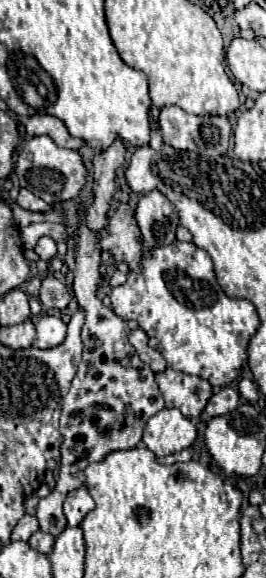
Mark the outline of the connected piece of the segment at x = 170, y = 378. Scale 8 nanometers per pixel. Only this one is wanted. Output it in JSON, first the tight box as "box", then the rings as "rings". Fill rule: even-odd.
{"box":[156,369,214,419],"rings":[[[172,369],[158,373],[156,381],[166,399],[166,407],[180,409],[188,419],[196,419],[208,405],[208,399],[214,395],[214,387],[206,379],[184,375]]]}

